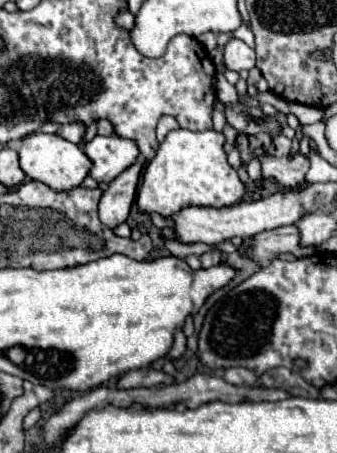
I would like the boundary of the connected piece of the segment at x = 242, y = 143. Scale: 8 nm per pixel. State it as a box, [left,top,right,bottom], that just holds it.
[237,133,253,165]

